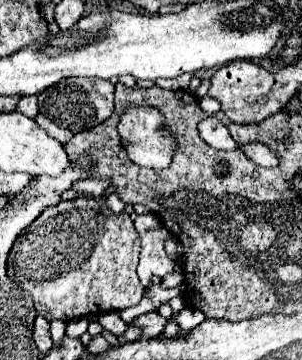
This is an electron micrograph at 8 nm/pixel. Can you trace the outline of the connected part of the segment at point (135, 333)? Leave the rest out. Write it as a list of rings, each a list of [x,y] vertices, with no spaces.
[[[130,321],[126,333],[120,337],[120,343],[130,343],[130,341],[136,341],[136,339],[142,339],[142,327],[136,325],[134,321]]]

